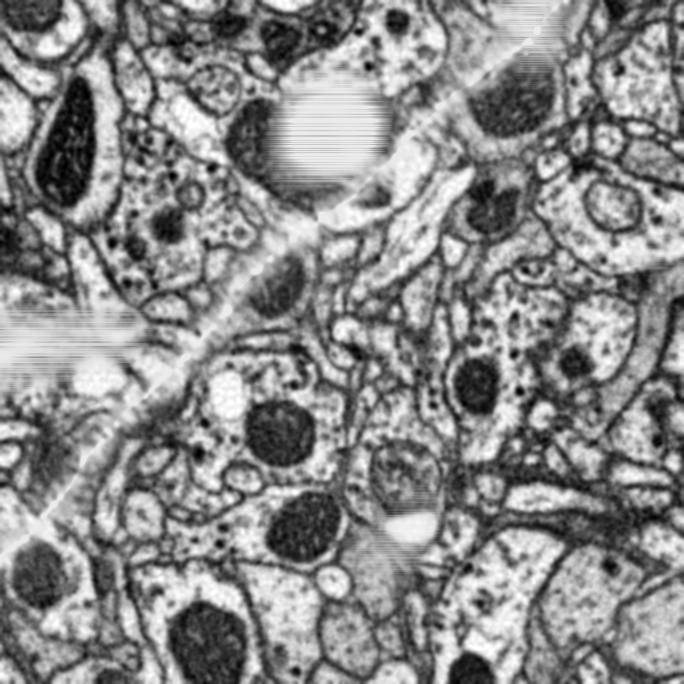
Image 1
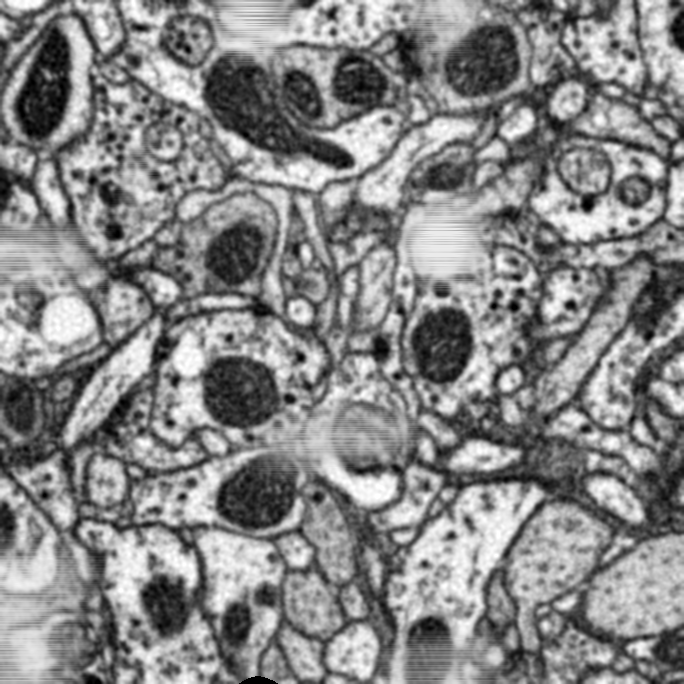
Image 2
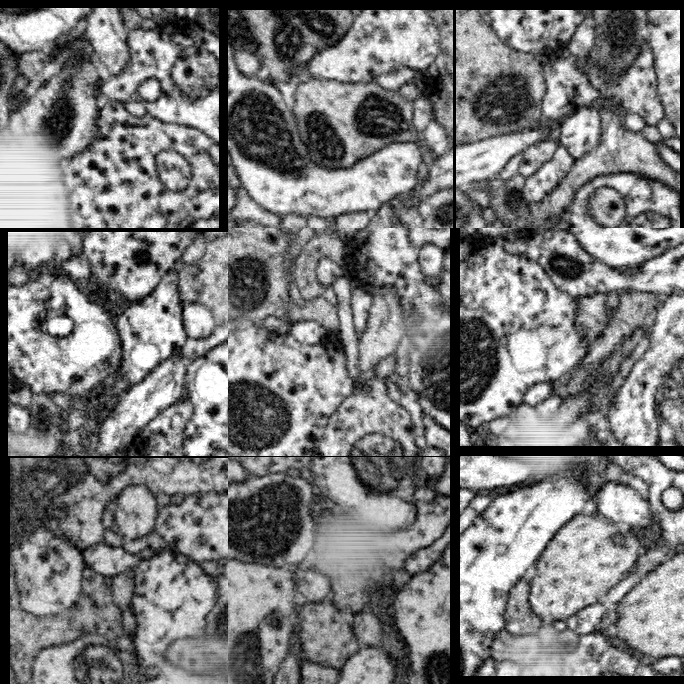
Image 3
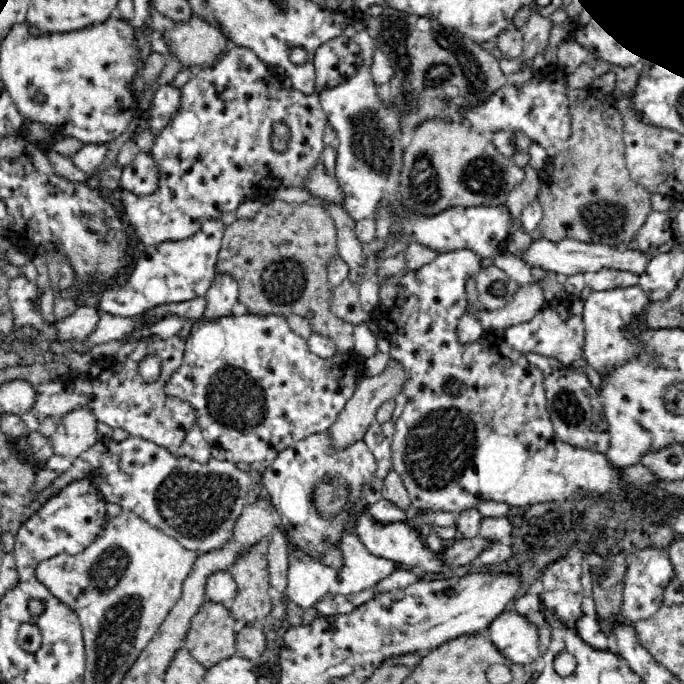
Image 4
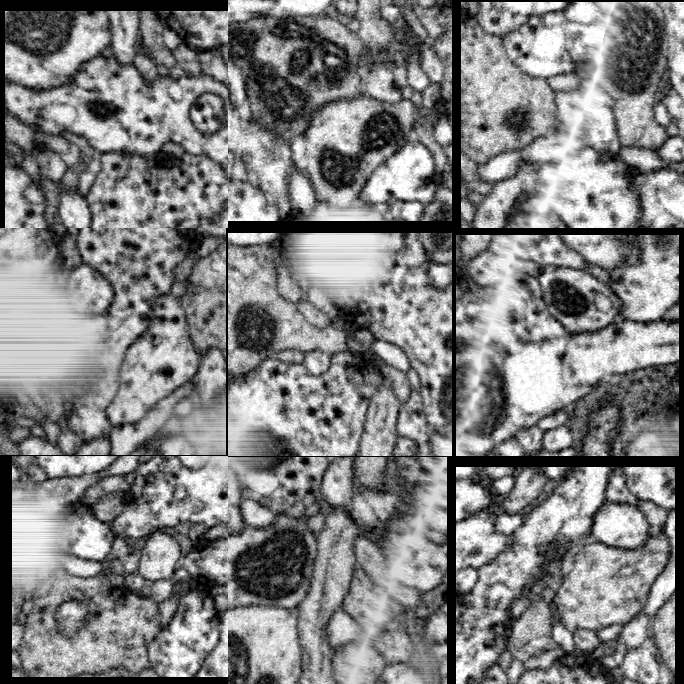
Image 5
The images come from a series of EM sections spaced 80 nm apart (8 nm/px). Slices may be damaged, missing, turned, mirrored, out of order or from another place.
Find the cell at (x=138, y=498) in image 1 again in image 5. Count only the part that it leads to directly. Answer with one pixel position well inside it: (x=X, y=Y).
(x=161, y=557)

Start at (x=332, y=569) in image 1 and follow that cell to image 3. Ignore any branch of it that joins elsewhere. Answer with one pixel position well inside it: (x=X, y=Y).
(x=313, y=587)

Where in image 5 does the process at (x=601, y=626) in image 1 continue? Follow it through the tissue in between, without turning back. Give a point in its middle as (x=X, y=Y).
(x=594, y=596)

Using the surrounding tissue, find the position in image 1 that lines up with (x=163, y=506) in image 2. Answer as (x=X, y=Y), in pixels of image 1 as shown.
(x=204, y=549)

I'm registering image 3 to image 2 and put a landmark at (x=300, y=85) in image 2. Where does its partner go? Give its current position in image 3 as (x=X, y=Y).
(x=318, y=118)

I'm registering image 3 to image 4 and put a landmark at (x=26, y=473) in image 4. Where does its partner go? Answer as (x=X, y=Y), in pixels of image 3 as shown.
(x=111, y=578)

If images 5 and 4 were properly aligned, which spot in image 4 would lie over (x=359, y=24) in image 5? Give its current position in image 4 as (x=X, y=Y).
(x=510, y=73)

